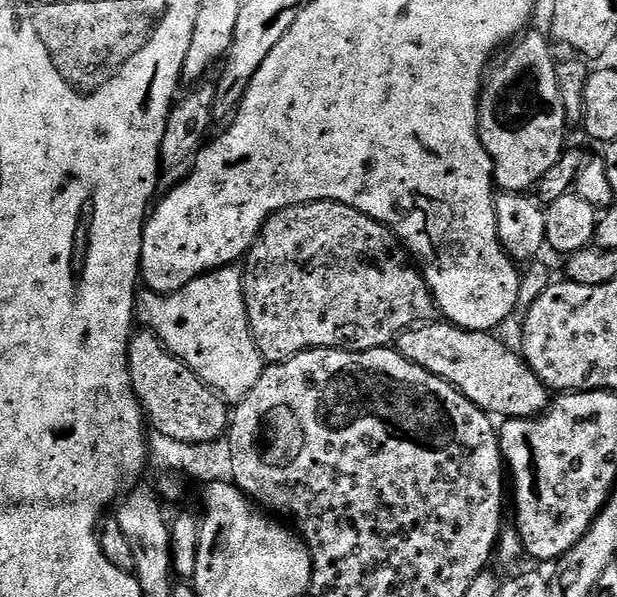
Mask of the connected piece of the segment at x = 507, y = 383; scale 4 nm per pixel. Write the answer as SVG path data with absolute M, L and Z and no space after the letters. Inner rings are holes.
M421 322L415 325L416 353L414 359L422 370L436 376L437 381L457 388L469 405L493 417L526 420L535 418L550 403L550 389L534 374L523 355L507 348L492 332L471 332L454 324Z

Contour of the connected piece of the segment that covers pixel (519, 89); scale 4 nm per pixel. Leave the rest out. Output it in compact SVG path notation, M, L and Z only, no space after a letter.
M517 39L505 56L487 69L480 89L480 145L492 160L495 187L517 194L535 189L566 151L558 65L552 61L547 39L524 39Z

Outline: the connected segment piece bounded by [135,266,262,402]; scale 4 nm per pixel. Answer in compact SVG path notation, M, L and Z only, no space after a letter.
M239 267L216 268L176 292L141 291L136 298L135 315L177 360L221 397L238 402L256 385L262 371L262 357L248 330L244 282Z

